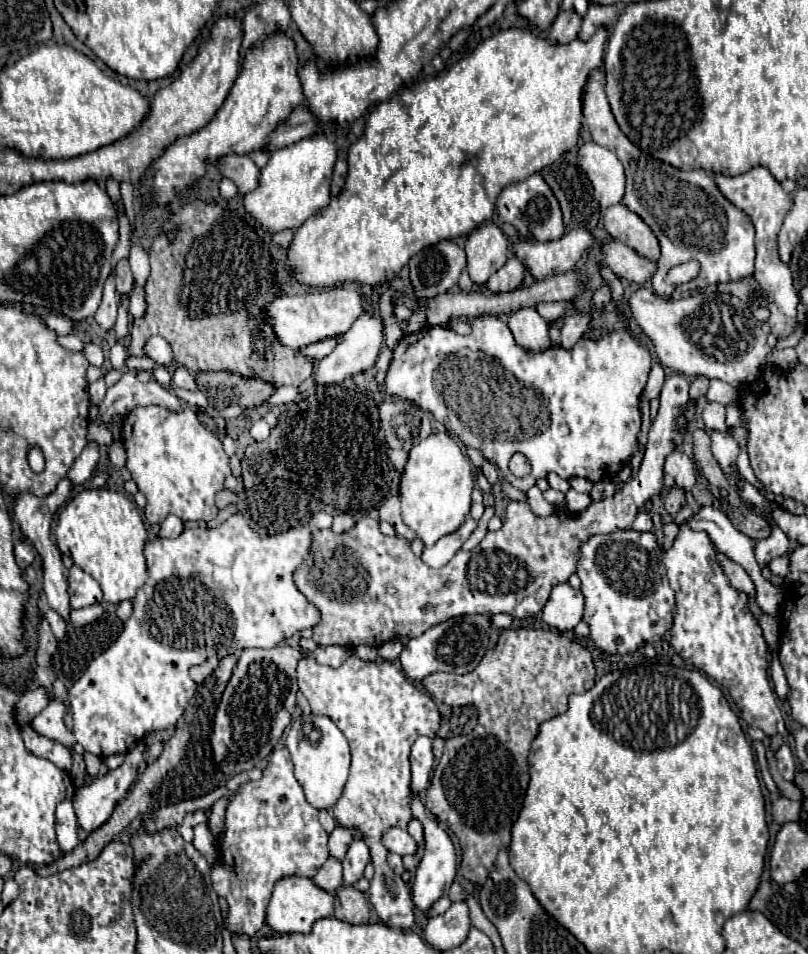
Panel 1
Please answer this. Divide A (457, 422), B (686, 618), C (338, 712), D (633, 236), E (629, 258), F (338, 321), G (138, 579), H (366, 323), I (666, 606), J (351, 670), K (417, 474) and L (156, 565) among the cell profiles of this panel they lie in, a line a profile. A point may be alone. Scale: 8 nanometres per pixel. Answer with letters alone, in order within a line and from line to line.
A
B
C J
D
E
F
G
H
I
K
L

